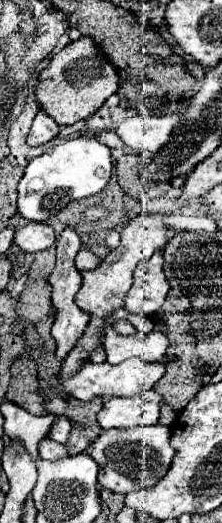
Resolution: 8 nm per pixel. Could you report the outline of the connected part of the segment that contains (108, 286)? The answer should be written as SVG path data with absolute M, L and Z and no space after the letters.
M142 213L138 217L134 217L124 229L122 229L122 241L116 249L110 251L110 255L98 265L98 269L94 271L84 271L82 273L82 287L76 293L76 305L84 311L88 311L92 315L92 321L86 329L86 333L82 335L82 339L76 343L76 347L68 353L68 357L64 359L62 365L62 375L72 375L82 359L88 359L90 353L98 347L98 329L106 323L106 317L122 307L122 299L128 293L130 285L132 285L132 273L136 269L138 263L146 261L156 249L166 245L166 225L162 221L162 215L156 213Z

